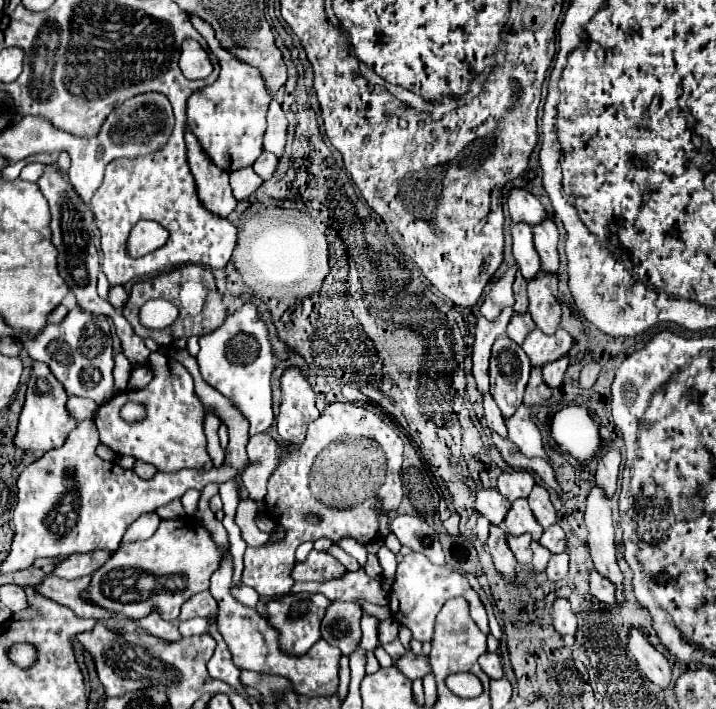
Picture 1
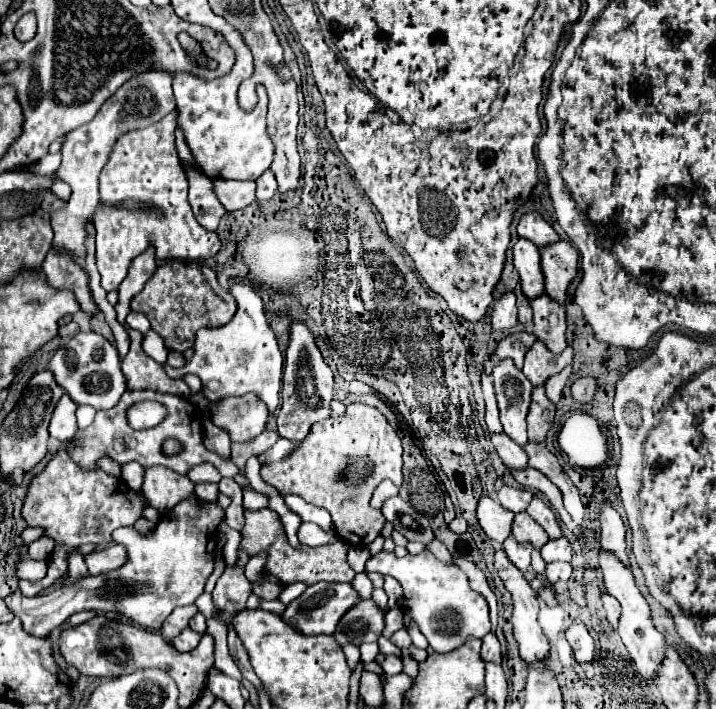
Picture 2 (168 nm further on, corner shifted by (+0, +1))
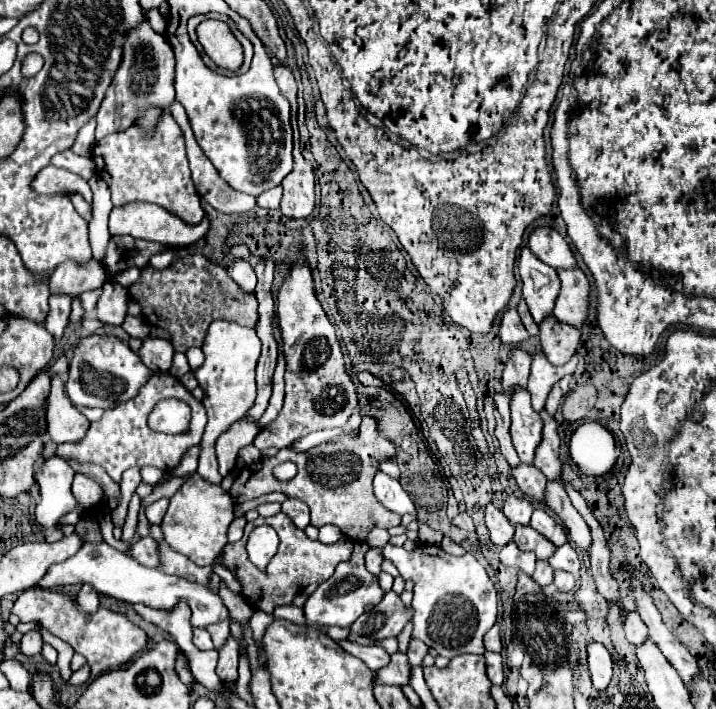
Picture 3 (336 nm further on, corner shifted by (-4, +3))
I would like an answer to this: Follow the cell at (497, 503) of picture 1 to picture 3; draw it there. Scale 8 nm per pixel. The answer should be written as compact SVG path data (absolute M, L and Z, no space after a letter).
M489 503L487 509L485 509L485 525L487 525L491 541L495 545L503 547L503 545L507 545L513 539L513 525L511 525L511 521L493 503Z

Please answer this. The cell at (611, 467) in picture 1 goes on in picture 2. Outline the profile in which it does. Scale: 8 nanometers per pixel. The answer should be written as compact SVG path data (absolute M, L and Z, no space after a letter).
M605 503L601 509L601 549L615 555L625 567L631 569L625 541L625 525L611 503Z

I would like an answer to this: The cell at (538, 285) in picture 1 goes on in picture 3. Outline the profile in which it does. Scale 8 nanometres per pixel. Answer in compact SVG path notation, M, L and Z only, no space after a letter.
M553 315L545 317L539 323L541 347L553 365L563 365L571 359L571 355L575 353L575 349L579 345L579 337L581 337L581 333L577 327L573 327L569 323L561 323Z

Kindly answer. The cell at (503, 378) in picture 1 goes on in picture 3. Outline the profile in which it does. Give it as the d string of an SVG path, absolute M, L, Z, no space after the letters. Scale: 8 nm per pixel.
M519 385L513 387L511 395L511 437L515 451L519 453L519 459L523 463L533 461L535 447L541 441L541 427L543 421L539 413L531 407L531 395L527 389L521 389Z

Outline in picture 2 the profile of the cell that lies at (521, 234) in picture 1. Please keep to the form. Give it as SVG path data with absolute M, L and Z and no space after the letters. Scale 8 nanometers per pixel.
M519 239L513 245L513 261L515 269L521 279L521 289L525 297L537 299L539 295L545 293L545 283L543 283L543 271L541 271L541 255L539 249L529 243L527 239Z

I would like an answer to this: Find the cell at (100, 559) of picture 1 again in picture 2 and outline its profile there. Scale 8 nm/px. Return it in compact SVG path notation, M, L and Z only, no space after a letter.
M107 545L103 547L103 551L95 551L91 555L85 557L87 569L91 575L99 575L99 573L107 573L113 569L123 567L123 563L127 563L127 549L121 545Z

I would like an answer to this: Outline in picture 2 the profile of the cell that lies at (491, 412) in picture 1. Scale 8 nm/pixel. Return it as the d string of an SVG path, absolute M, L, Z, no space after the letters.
M505 433L491 435L491 441L493 441L499 457L503 459L505 467L509 467L509 469L525 469L525 467L529 467L529 457L527 457L525 449L515 445L515 441L511 441Z

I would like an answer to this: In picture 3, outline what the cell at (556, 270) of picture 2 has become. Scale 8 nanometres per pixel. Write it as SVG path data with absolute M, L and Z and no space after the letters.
M557 269L561 279L561 291L555 299L553 315L569 325L581 327L587 319L587 295L589 295L589 281L585 273L575 269Z

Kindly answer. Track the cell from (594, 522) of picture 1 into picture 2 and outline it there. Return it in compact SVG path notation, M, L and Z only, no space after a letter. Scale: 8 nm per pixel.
M601 551L599 555L599 567L603 571L603 579L605 579L605 587L607 591L621 603L623 611L621 611L621 619L619 619L619 635L631 655L631 659L635 661L637 665L637 671L647 679L647 683L651 683L651 679L655 677L659 665L663 663L665 659L665 647L667 647L667 641L665 637L655 629L653 621L651 621L651 611L649 611L649 605L645 601L645 597L641 595L641 591L637 589L635 585L635 579L631 575L631 571L619 561L615 559L613 555L609 555L607 551Z

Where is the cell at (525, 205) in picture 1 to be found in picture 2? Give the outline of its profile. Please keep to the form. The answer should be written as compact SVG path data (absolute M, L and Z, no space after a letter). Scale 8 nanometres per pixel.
M539 213L523 215L517 225L517 233L519 233L519 237L529 239L537 247L547 247L547 245L553 245L559 241L559 235L555 233L555 229Z

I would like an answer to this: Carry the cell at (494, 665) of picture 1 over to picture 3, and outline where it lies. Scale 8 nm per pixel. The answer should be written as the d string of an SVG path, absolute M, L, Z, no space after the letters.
M495 625L493 629L487 631L487 637L485 637L485 649L487 649L487 651L493 651L493 653L501 653L502 648L503 644L500 628Z

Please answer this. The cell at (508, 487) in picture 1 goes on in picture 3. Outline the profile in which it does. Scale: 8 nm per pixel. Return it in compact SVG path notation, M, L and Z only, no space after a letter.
M507 495L505 505L503 505L503 513L511 523L523 523L527 525L533 513L533 505L529 499L525 497L515 497L515 495Z

